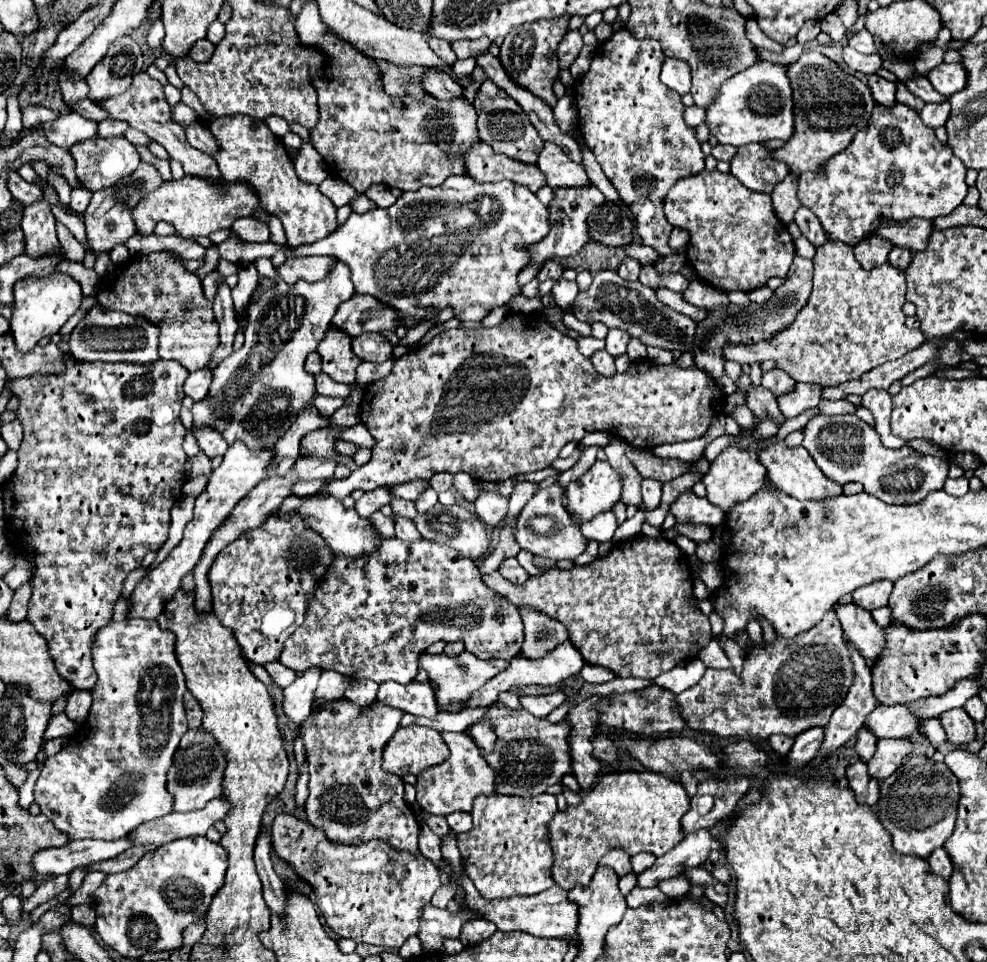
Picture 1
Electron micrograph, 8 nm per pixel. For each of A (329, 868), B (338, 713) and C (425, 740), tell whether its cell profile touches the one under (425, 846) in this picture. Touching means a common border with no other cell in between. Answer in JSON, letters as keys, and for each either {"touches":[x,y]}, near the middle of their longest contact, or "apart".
{"A":{"touches":[429,859]},"B":{"touches":[418,836]},"C":"apart"}

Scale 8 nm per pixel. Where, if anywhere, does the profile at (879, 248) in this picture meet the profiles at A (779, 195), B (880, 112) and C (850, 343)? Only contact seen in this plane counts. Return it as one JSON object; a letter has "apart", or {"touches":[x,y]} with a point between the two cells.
{"A":"apart","B":{"touches":[863,239]},"C":{"touches":[861,264]}}

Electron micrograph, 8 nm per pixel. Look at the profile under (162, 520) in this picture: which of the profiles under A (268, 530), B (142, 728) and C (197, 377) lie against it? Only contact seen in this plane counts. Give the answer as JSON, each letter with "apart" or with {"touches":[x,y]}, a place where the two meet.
{"A":"apart","B":{"touches":[92,654]},"C":{"touches":[184,383]}}

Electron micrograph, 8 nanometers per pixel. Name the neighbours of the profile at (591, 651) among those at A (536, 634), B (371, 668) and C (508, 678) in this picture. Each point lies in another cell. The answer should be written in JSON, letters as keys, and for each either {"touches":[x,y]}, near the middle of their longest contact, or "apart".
{"A":{"touches":[547,615]},"B":{"touches":[497,592]},"C":{"touches":[577,650]}}

